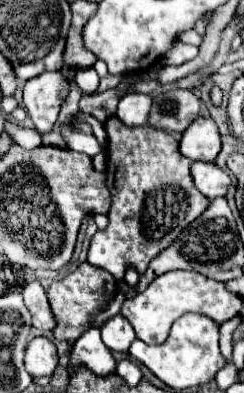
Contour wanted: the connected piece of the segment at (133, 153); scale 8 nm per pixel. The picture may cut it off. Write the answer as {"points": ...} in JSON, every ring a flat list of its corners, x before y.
{"points":[[110,117,106,123,108,133,108,145,106,145,106,177,108,177,108,189,112,195,110,205,110,223,104,231,98,231,92,237,90,249,88,249,88,263,96,267,104,267,108,273,116,277,116,281,124,279,126,267,134,267,136,271,144,273,148,263,160,255,178,235,184,227,188,227,194,219,202,215,208,207,208,199,194,187,190,177,190,159,180,155,178,141,168,135,162,129,154,129,150,125,144,127,126,127,120,123,120,119]]}

